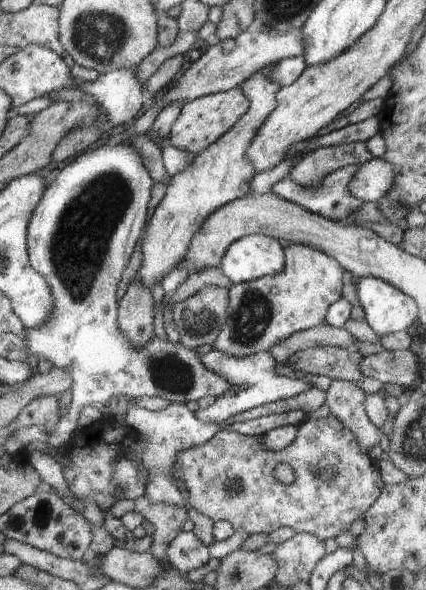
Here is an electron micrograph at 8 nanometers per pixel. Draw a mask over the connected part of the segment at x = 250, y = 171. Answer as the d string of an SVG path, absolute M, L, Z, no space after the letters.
M276 64L262 67L242 81L239 87L249 102L245 115L242 115L241 120L226 134L206 147L205 151L197 153L194 162L177 174L169 184L168 194L157 208L144 236L145 263L140 273L145 285L150 287L151 291L160 280L160 276L164 277L174 268L178 268L197 228L201 227L201 222L207 219L208 215L236 198L250 194L250 182L258 172L247 157L247 150L265 120L276 108L275 96L281 87L273 79L273 66Z

